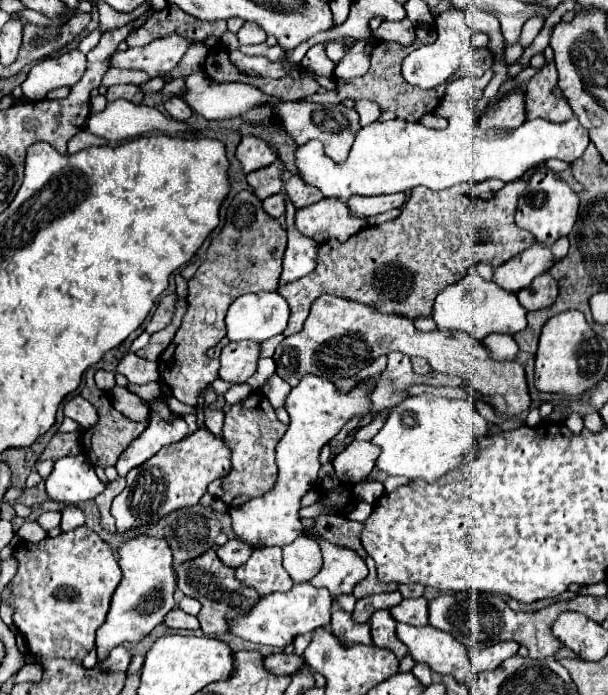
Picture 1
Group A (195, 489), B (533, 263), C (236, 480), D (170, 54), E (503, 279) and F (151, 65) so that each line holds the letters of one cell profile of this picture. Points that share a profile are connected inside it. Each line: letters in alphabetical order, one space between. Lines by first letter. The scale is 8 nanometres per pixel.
A
B E
C
D F

